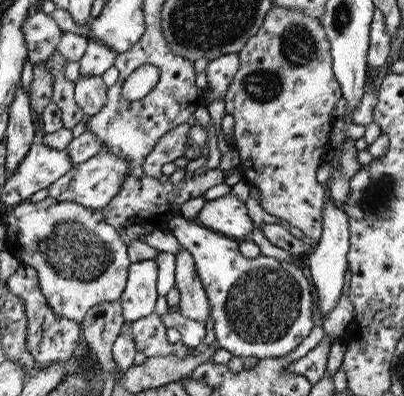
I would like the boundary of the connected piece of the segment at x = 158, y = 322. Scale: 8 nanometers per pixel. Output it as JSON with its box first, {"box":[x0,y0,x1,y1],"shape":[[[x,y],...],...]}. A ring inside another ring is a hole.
{"box":[125,313,190,358],"shape":[[[154,313],[128,323],[125,328],[131,340],[134,340],[136,349],[143,351],[146,358],[168,354],[185,358],[190,348],[184,345],[182,339],[174,344],[168,342],[166,329],[161,317]]]}

